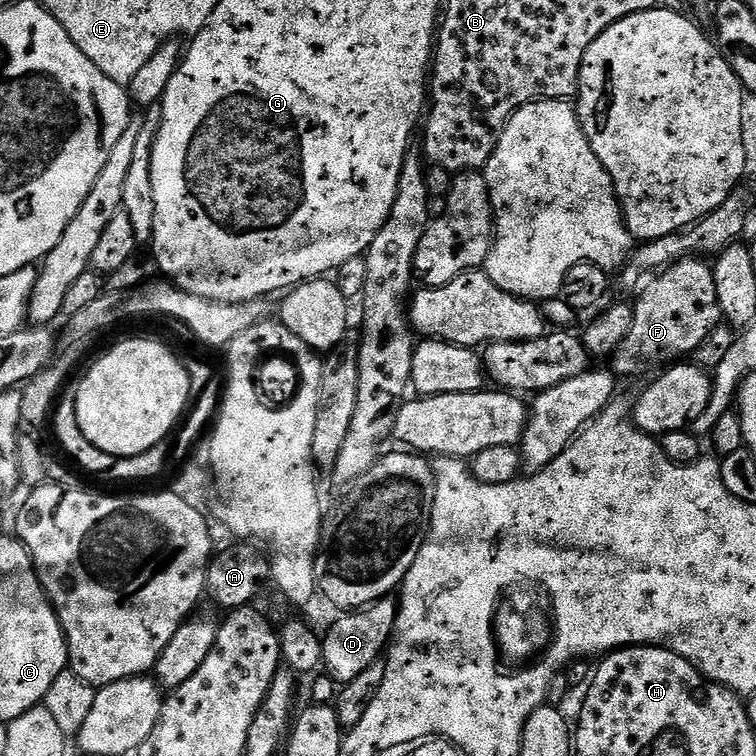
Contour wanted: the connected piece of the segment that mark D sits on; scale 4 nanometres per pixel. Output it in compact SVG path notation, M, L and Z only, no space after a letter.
M385 598L367 604L364 608L345 611L323 633L324 663L323 671L343 686L354 681L354 678L366 670L371 663L381 659L392 639L392 632L396 629L396 610L398 604L395 599Z

